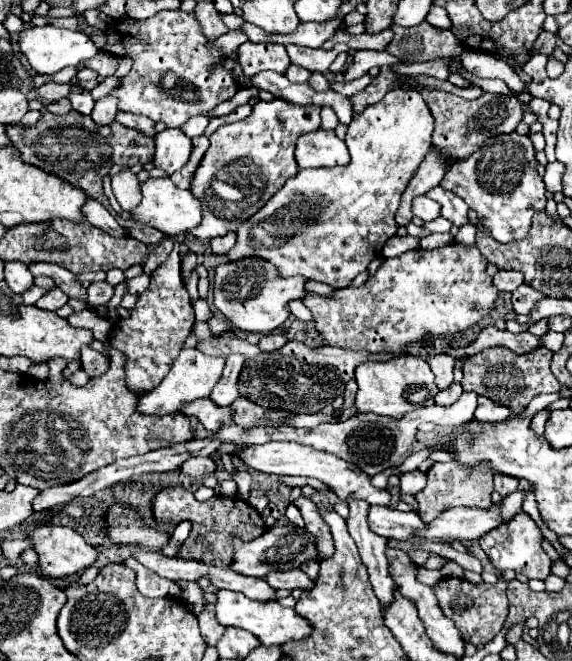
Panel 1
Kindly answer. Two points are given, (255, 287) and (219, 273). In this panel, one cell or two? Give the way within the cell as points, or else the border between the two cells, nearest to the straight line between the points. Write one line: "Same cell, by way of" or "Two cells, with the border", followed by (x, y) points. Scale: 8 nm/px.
Same cell, by way of (239, 274)

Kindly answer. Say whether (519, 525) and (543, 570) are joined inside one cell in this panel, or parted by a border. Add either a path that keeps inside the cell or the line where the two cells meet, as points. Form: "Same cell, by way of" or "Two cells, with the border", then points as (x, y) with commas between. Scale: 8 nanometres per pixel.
Same cell, by way of (520, 548)

